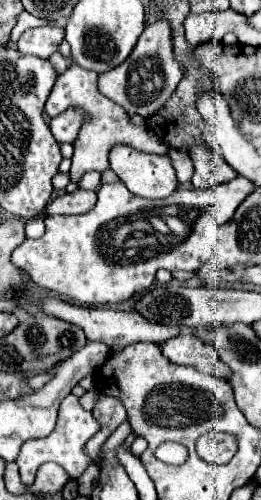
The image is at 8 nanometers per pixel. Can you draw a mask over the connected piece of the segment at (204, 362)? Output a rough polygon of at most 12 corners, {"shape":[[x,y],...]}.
{"shape":[[192,333],[162,343],[172,363],[192,365],[226,381],[232,371],[214,347]]}

